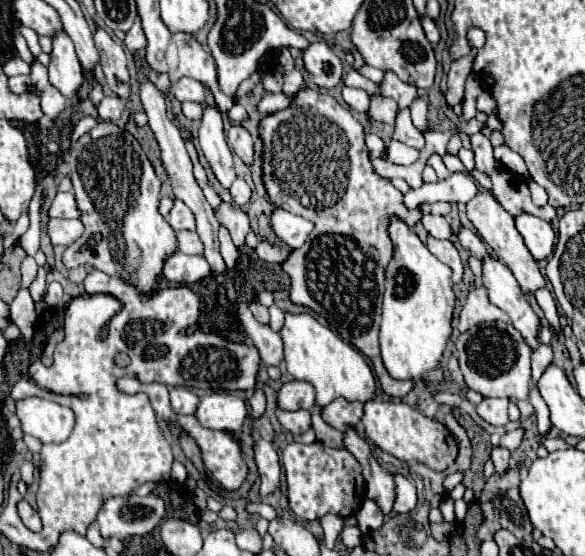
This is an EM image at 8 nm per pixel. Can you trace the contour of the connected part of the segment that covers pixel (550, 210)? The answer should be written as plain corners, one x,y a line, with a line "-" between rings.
495,169
491,175
493,181
493,195
501,203
505,211
509,211
513,217
521,215
521,211
529,211
529,215
537,215
545,221
553,221
557,215
557,209
551,205
545,207
535,207
529,195
529,187
525,179
519,179
517,175
505,171
505,169

